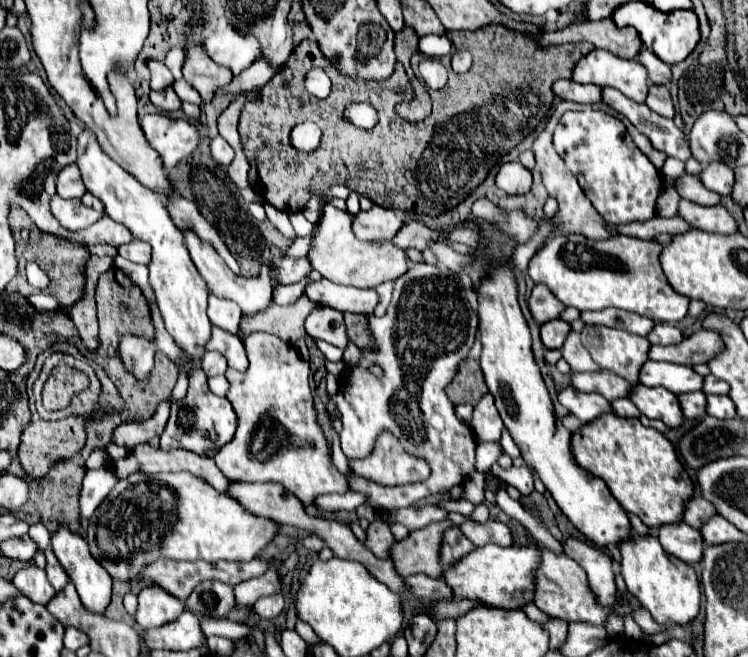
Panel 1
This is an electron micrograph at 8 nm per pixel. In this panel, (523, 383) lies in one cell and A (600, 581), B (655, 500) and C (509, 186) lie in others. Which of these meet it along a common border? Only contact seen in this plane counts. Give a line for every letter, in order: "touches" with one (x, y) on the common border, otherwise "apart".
A: touches (597, 545)
B: touches (596, 476)
C: apart

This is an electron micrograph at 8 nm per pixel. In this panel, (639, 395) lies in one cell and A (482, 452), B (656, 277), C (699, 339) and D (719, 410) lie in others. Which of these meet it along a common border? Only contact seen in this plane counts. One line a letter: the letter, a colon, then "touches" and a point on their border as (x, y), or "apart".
A: apart
B: apart
C: apart
D: apart

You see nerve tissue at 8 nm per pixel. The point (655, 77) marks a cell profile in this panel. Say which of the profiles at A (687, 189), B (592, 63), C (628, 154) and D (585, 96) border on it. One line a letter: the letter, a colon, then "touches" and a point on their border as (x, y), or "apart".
A: apart
B: touches (646, 69)
C: apart
D: apart

